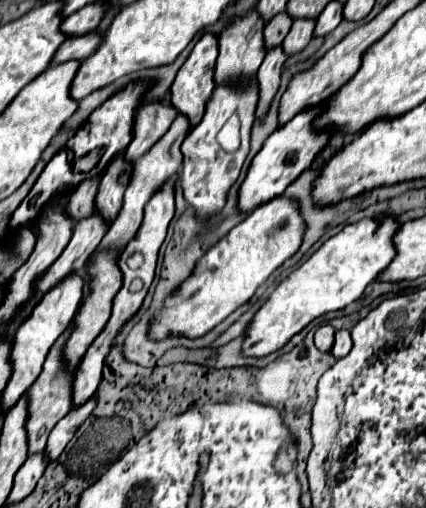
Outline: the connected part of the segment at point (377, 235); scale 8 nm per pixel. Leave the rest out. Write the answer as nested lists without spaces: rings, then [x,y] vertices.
[[[384,217],[362,219],[344,227],[338,235],[330,237],[306,263],[292,271],[262,303],[252,323],[244,329],[242,355],[260,359],[276,353],[316,317],[354,303],[364,293],[366,285],[372,283],[396,255],[392,237],[400,225],[394,219],[382,219]]]

